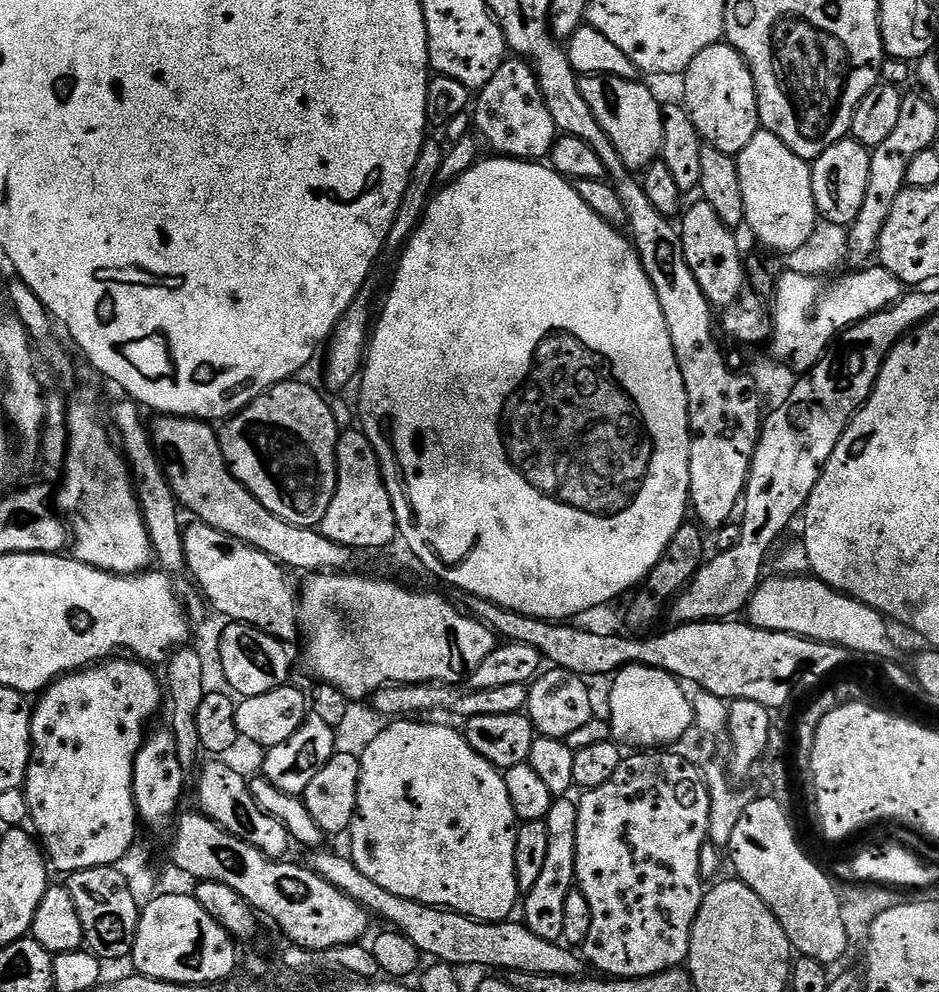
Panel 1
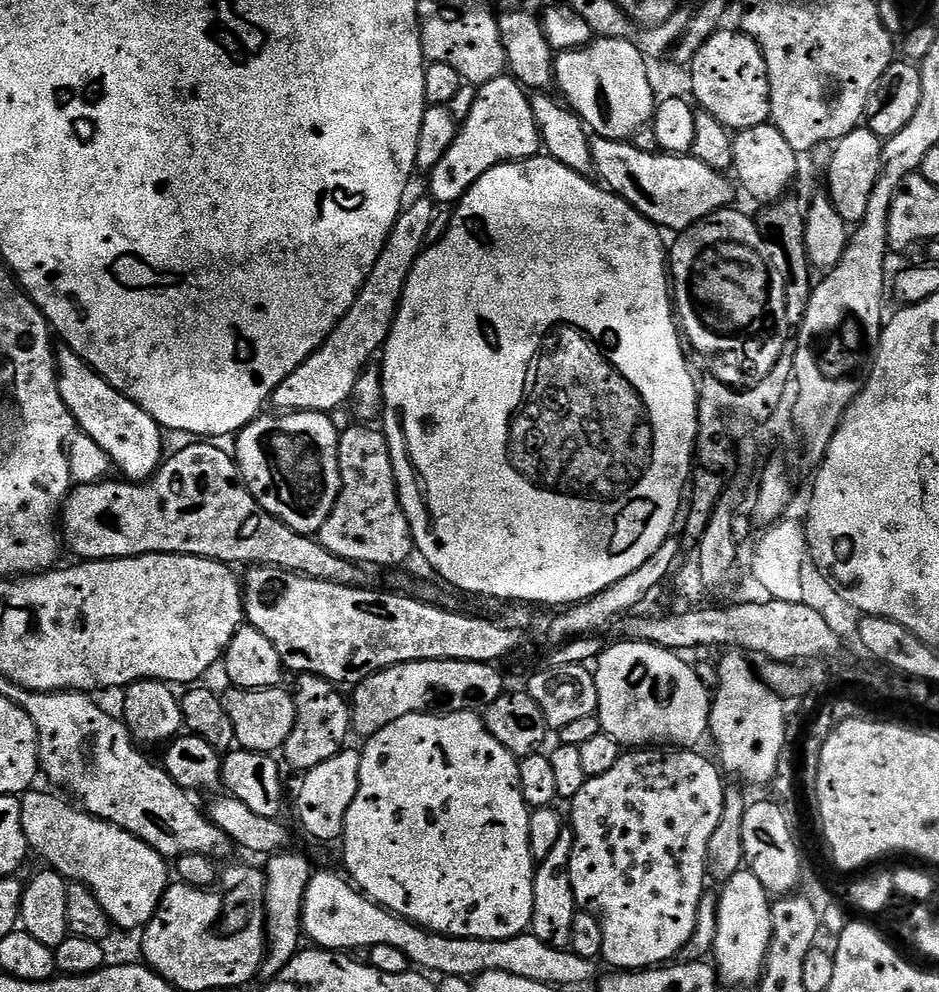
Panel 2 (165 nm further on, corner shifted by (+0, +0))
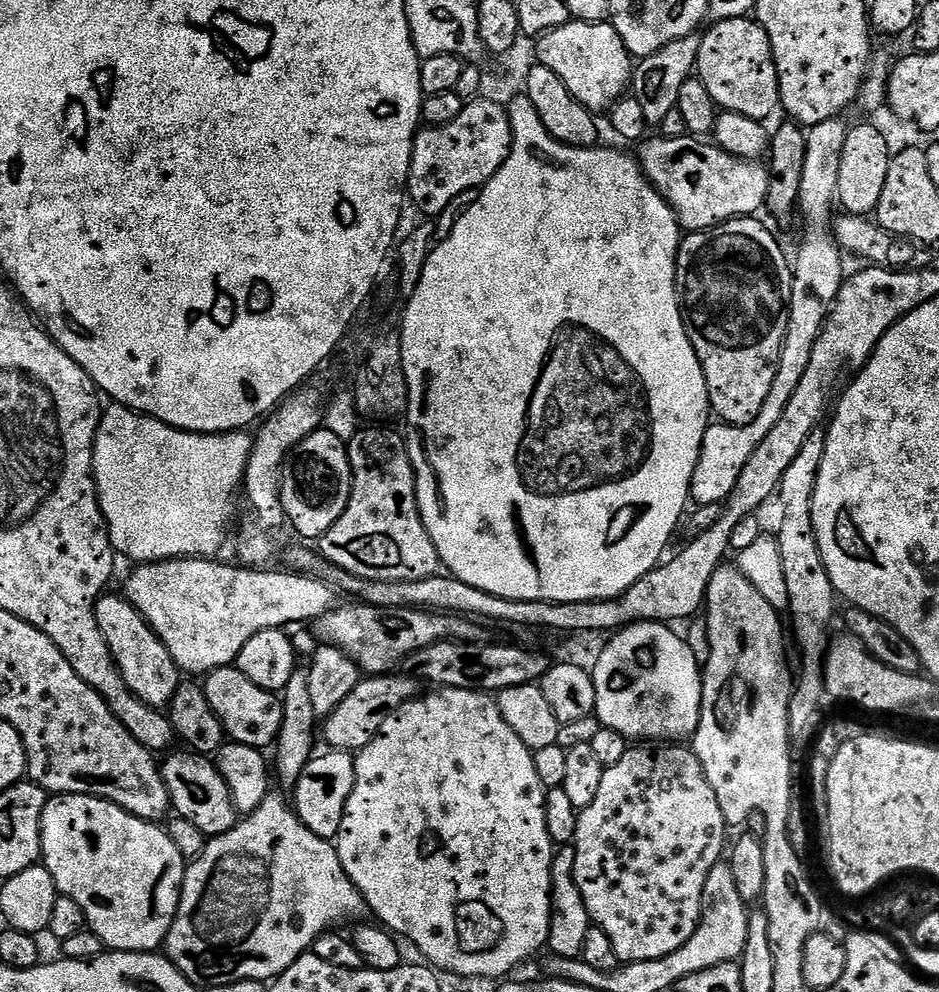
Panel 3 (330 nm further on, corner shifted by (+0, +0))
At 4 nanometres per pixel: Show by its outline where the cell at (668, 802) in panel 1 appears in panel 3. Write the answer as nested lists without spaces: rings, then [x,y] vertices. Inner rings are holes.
[[[688,746],[629,747],[618,766],[604,769],[598,795],[579,813],[574,878],[593,925],[610,938],[621,962],[674,954],[700,925],[702,886],[726,852],[722,810],[695,752]]]

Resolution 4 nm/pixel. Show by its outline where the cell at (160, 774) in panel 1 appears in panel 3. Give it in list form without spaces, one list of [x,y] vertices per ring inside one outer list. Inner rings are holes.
[[[101,595],[96,601],[96,621],[116,659],[116,666],[124,676],[128,689],[143,704],[163,709],[171,704],[174,694],[180,689],[182,673],[170,650],[166,650],[158,633],[148,625],[148,619],[128,600],[127,595],[108,595]]]

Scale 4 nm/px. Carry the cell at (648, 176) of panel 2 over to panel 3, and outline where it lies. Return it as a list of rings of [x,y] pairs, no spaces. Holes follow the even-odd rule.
[[[656,134],[653,140],[645,139],[639,145],[638,159],[644,177],[659,190],[668,205],[676,211],[676,219],[681,229],[688,232],[705,232],[727,220],[752,218],[761,211],[767,202],[768,169],[759,159],[736,156],[733,152],[722,150],[719,144],[697,138],[691,134],[686,136],[665,136]]]

